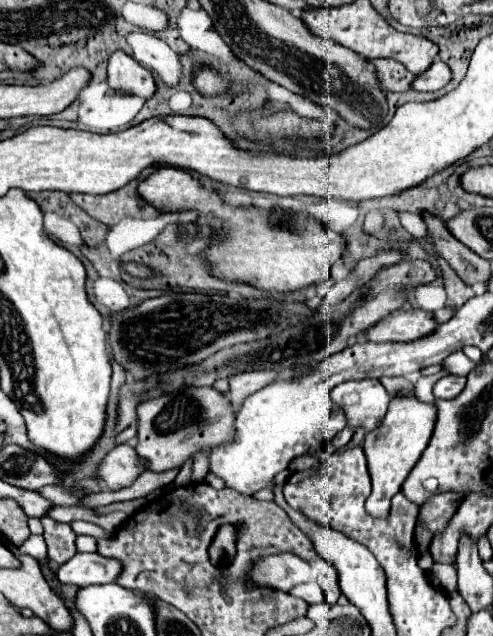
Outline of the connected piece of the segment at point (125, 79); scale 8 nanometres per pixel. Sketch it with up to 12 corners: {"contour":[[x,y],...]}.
{"contour":[[124,52],[110,56],[108,86],[152,98],[152,74]]}

